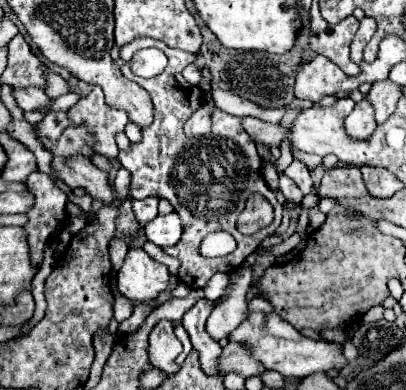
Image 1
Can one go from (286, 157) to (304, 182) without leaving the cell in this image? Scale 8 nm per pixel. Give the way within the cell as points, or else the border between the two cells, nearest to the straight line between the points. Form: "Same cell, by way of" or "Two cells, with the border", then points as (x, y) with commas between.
Two cells, with the border (283, 173), (284, 170), (286, 170), (286, 168), (288, 168), (288, 166), (290, 166), (290, 164), (292, 164), (294, 160)

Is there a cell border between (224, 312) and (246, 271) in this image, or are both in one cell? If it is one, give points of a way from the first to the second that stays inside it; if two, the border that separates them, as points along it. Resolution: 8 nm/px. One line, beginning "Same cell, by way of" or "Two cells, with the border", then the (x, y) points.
Same cell, by way of (238, 293)

